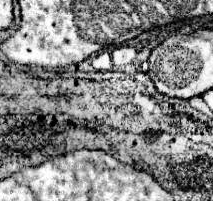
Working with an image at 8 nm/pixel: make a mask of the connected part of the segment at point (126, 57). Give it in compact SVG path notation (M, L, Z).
M120 45L120 47L116 47L112 51L112 61L114 61L116 67L124 67L124 65L132 63L136 55L138 55L136 47L132 47L132 45Z

